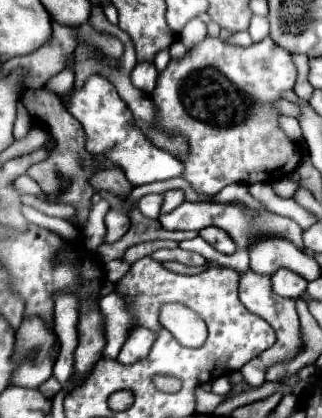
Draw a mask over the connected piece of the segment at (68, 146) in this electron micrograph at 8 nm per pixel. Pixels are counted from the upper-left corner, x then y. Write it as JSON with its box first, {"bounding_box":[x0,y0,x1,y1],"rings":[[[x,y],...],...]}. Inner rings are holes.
{"bounding_box":[22,87,94,227],"rings":[[[46,87],[42,89],[28,89],[22,97],[22,103],[24,107],[28,109],[28,113],[32,117],[40,117],[48,123],[50,131],[52,131],[52,137],[56,137],[56,149],[51,151],[49,157],[33,166],[27,170],[27,174],[40,185],[44,195],[50,195],[58,187],[62,179],[70,179],[72,185],[66,189],[64,195],[58,197],[58,203],[66,203],[66,205],[72,205],[78,209],[78,215],[74,215],[74,219],[70,219],[70,223],[78,225],[78,227],[84,227],[86,225],[86,217],[88,217],[88,211],[90,211],[90,197],[94,193],[94,189],[88,185],[88,179],[94,173],[94,171],[86,171],[82,169],[78,163],[80,159],[92,159],[92,155],[86,153],[84,149],[84,131],[82,131],[82,125],[66,111],[66,107],[62,105],[62,101],[58,99],[58,95],[54,91],[48,91]],[[61,173],[61,178],[54,178],[54,174]]]}

